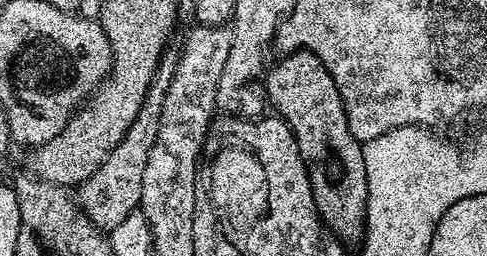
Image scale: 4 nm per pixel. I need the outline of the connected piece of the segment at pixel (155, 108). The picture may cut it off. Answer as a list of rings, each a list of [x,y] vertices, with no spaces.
[[[155,85],[150,88],[146,104],[143,105],[126,136],[120,141],[120,145],[81,188],[83,191],[82,199],[80,195],[80,206],[86,212],[87,219],[103,233],[113,231],[116,225],[120,225],[120,221],[124,221],[124,217],[128,217],[128,213],[139,210],[140,185],[144,181],[148,153],[155,141],[158,140],[163,98],[164,91],[161,86]]]

